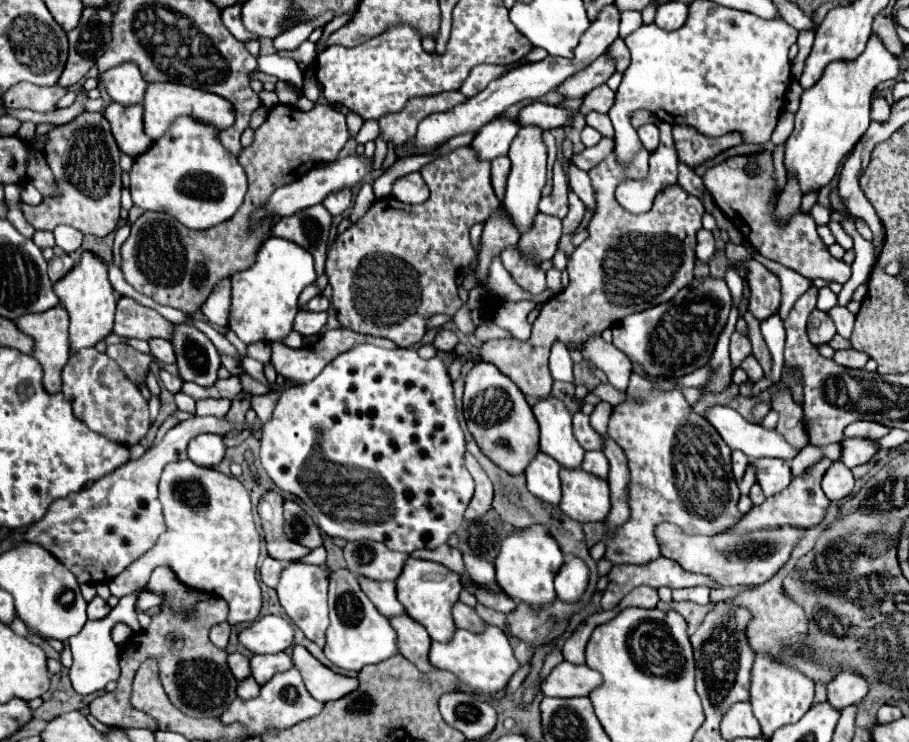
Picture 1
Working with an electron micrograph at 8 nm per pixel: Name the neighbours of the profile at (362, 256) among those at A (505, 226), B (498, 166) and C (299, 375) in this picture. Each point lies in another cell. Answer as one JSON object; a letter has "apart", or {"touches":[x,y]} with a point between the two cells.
{"A":{"touches":[492,213]},"B":{"touches":[491,184]},"C":{"touches":[370,335]}}

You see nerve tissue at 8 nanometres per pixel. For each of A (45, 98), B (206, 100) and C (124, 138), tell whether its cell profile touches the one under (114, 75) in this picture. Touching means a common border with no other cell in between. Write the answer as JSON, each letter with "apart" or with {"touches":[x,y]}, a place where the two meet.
{"A":"apart","B":{"touches":[145,94]},"C":{"touches":[125,105]}}

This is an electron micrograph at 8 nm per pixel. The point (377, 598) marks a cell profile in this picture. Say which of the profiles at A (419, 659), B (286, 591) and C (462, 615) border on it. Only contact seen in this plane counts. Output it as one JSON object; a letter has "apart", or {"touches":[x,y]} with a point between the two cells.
{"A":{"touches":[397,616]},"B":"apart","C":"apart"}

